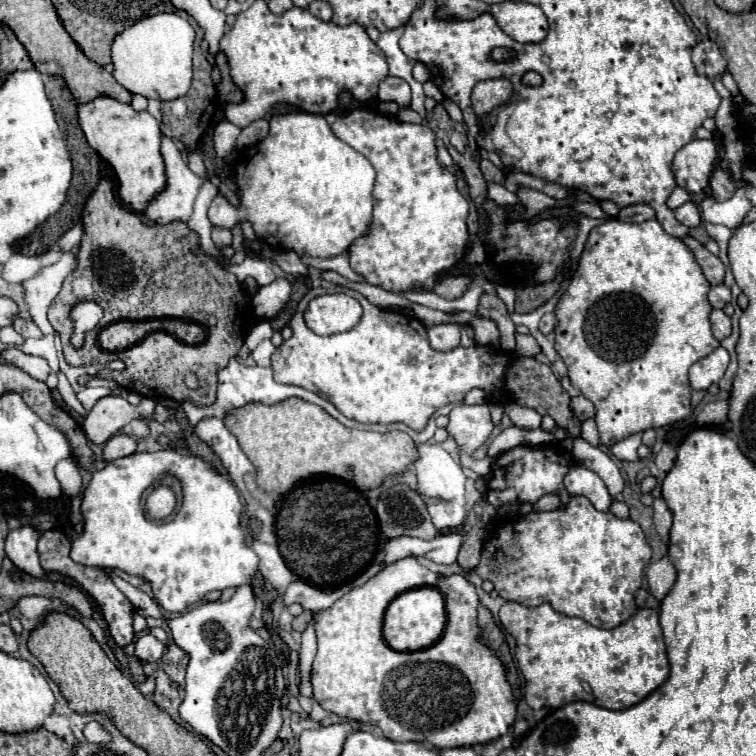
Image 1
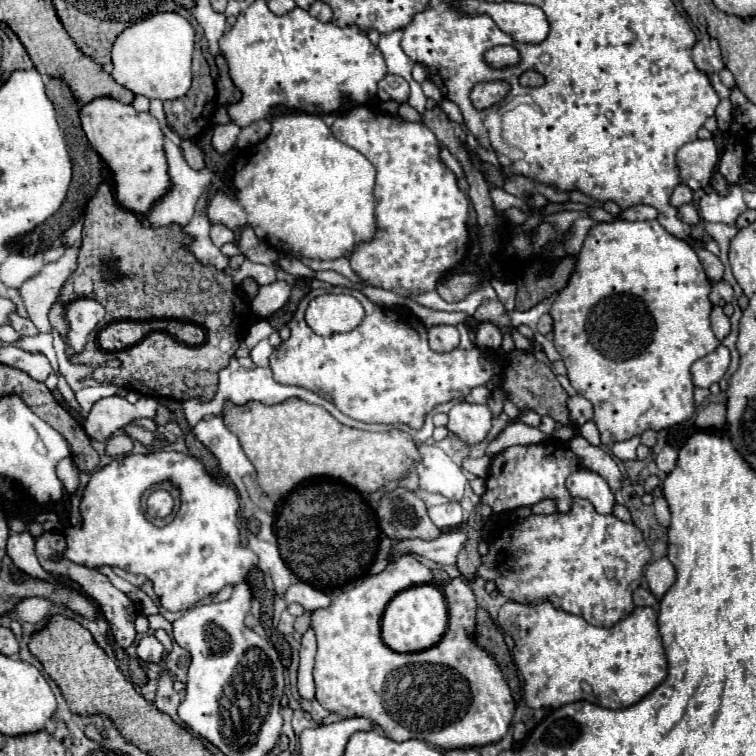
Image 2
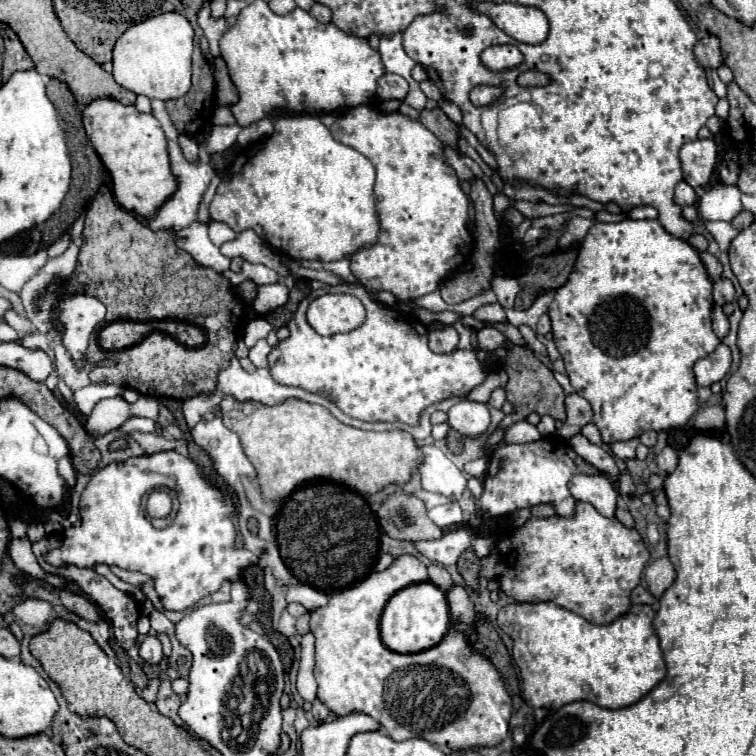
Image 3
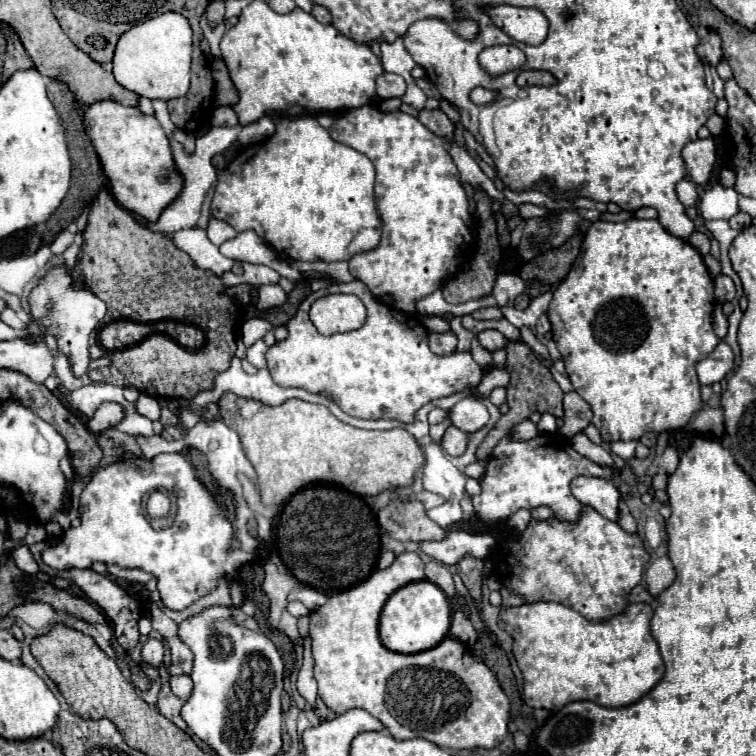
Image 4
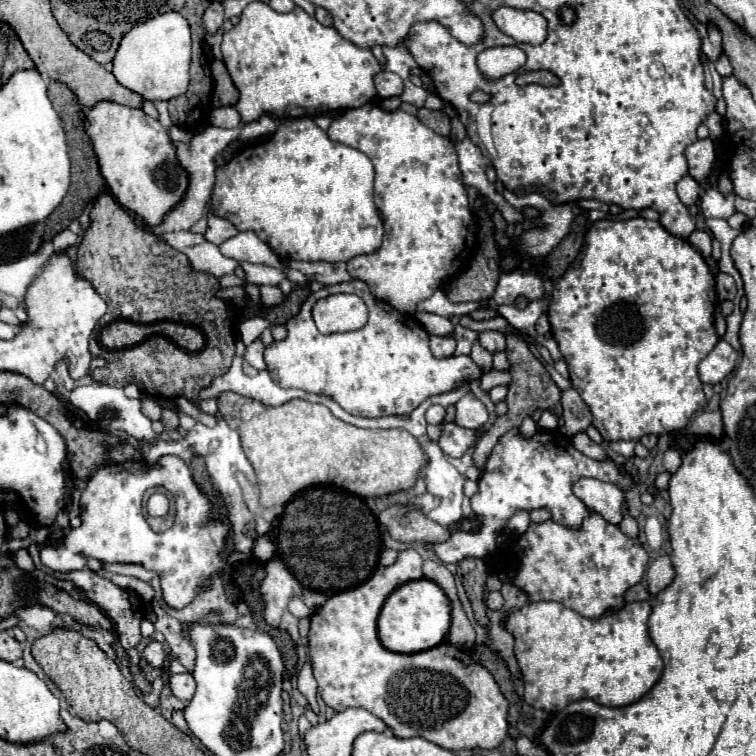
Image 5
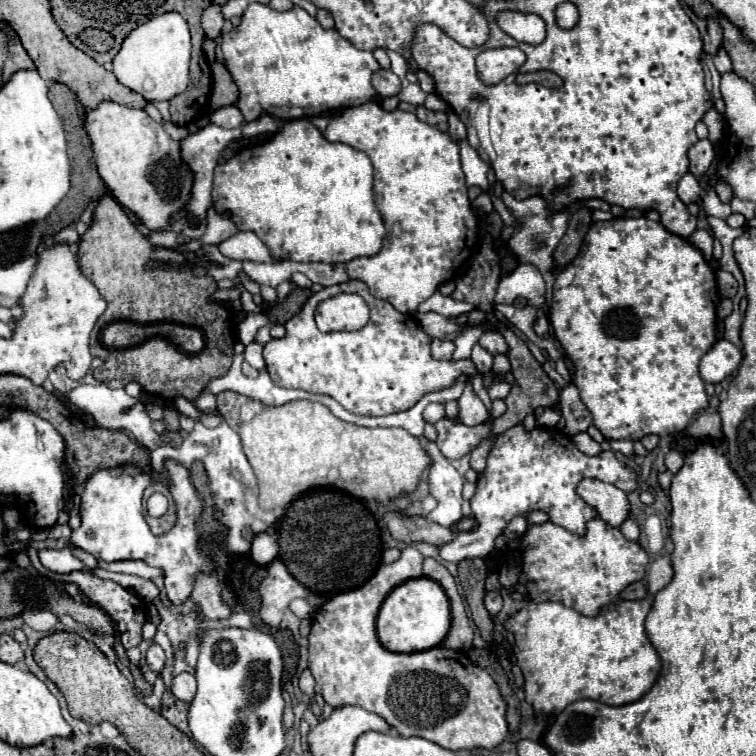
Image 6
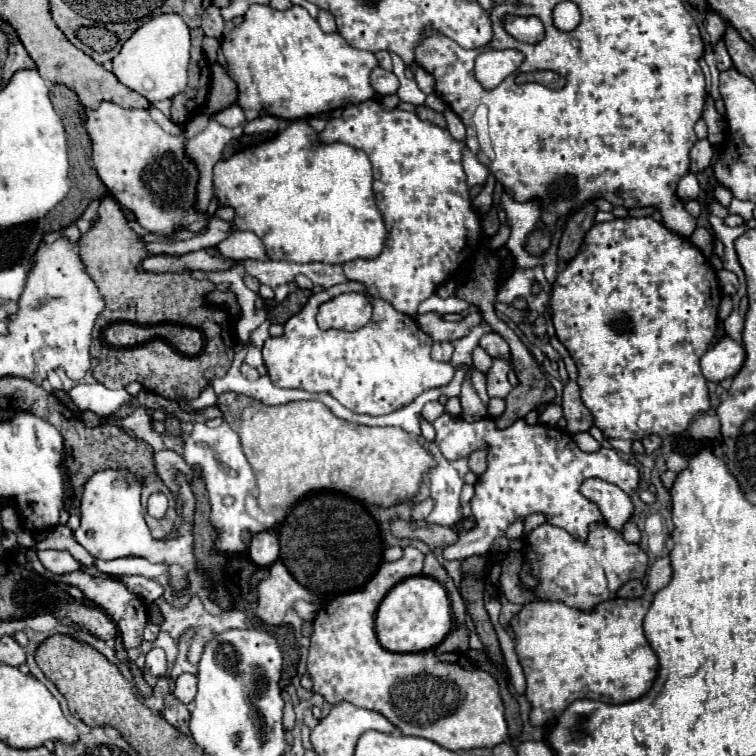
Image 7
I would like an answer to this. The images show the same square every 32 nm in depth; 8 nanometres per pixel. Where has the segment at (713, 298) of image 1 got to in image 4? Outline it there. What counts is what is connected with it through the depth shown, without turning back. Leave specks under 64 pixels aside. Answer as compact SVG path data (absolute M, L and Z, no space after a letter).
M720 274L716 280L714 280L714 298L718 300L718 304L724 304L724 302L732 302L736 296L736 288L734 288L734 282Z

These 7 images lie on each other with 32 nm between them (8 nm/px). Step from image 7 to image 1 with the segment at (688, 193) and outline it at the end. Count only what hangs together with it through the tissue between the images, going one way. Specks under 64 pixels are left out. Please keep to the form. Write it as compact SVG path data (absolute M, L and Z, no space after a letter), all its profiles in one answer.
M674 188L674 192L670 194L670 198L668 198L668 208L672 208L672 210L676 210L678 206L682 206L684 202L688 202L690 200L690 194L684 190L684 188Z

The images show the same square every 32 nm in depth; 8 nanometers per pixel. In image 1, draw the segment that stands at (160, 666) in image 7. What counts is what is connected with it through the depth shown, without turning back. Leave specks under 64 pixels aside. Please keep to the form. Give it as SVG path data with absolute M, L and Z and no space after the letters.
M150 632L140 634L134 646L136 646L136 658L140 658L142 662L158 662L164 652L164 644L158 638L154 638Z

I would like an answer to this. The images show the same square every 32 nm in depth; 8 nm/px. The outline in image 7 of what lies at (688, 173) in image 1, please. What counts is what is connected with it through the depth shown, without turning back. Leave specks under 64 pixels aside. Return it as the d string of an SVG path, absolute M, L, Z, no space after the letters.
M698 140L692 150L690 150L690 170L694 174L698 172L704 172L710 162L712 162L712 156L714 156L714 150L712 150L712 144L708 140Z

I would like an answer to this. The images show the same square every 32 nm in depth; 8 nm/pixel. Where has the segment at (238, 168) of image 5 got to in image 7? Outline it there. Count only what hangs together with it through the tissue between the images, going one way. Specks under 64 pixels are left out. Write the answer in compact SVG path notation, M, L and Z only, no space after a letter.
M294 120L290 122L280 134L276 134L272 140L262 142L258 146L252 146L244 152L234 154L232 158L218 162L214 168L214 196L218 198L218 206L230 206L234 208L234 226L238 230L250 230L254 232L266 246L268 256L272 260L288 260L288 262L326 262L326 264L346 264L350 260L356 258L374 258L382 252L384 246L384 238L386 238L386 228L384 228L384 220L382 214L376 208L374 202L374 192L372 192L372 164L368 160L368 156L362 150L356 150L348 144L342 142L334 142L334 144L324 144L318 138L318 132L306 122L306 120Z

